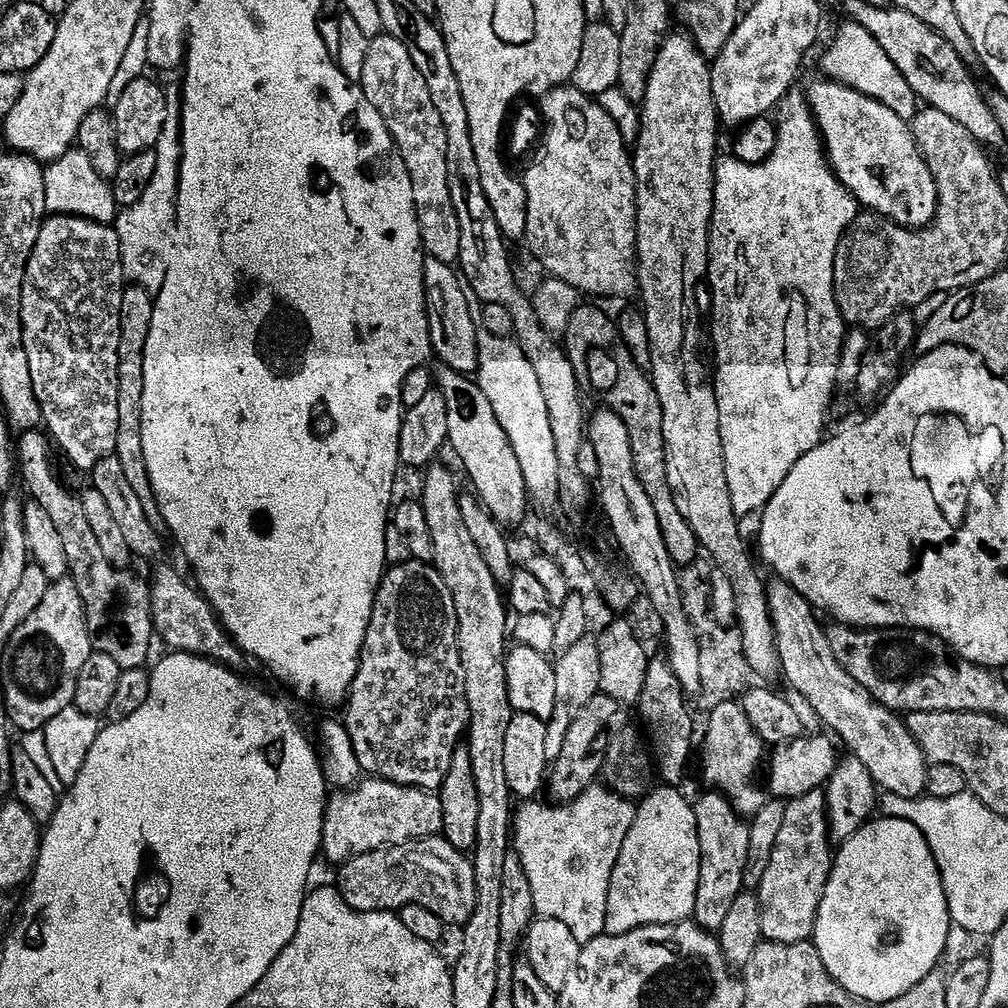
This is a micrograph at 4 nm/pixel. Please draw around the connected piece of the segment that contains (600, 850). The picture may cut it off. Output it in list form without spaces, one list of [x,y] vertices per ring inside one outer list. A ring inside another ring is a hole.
[[[593,786],[584,791],[578,799],[573,800],[570,804],[560,804],[552,806],[556,808],[542,808],[538,812],[538,834],[528,836],[524,840],[524,852],[519,853],[522,866],[526,870],[526,878],[530,880],[530,890],[534,894],[534,906],[537,913],[545,920],[557,920],[566,922],[574,934],[576,941],[580,945],[591,942],[594,938],[605,935],[604,927],[606,926],[606,898],[610,894],[610,878],[614,874],[614,866],[618,862],[618,854],[622,854],[622,842],[626,842],[626,834],[630,826],[634,826],[636,821],[636,808],[631,799],[625,799],[617,796],[615,792],[604,786]]]

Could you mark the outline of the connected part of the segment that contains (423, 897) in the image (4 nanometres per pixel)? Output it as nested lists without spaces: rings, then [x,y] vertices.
[[[427,836],[426,839],[411,840],[408,843],[388,845],[385,848],[358,855],[341,865],[338,890],[356,912],[383,912],[401,910],[411,904],[420,904],[438,916],[445,926],[463,926],[474,914],[477,902],[477,883],[474,881],[474,868],[471,859],[443,836]]]

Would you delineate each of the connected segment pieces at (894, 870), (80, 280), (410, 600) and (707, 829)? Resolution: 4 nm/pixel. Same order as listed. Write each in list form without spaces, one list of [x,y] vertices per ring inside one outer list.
[[[873,818],[864,827],[855,832],[849,840],[839,845],[832,861],[832,872],[826,882],[826,890],[822,894],[822,902],[818,906],[818,918],[816,919],[816,931],[814,943],[826,970],[840,985],[858,1000],[866,1000],[869,1005],[879,1006],[882,1002],[890,1002],[894,998],[902,998],[906,990],[914,990],[926,974],[937,971],[940,955],[948,948],[948,935],[954,932],[952,916],[948,912],[948,895],[942,886],[942,878],[938,870],[938,862],[934,862],[934,854],[918,826],[914,822],[894,820],[891,818]]]
[[[55,214],[49,215],[44,223],[40,226],[40,233],[38,234],[38,242],[34,246],[34,250],[30,254],[30,262],[26,270],[26,278],[24,279],[24,289],[22,290],[22,310],[20,317],[22,318],[22,326],[24,327],[24,345],[26,346],[26,358],[30,366],[30,378],[34,378],[34,394],[38,398],[38,402],[42,406],[42,414],[44,415],[44,424],[46,425],[46,432],[49,437],[58,445],[62,451],[68,455],[68,460],[76,468],[81,468],[84,474],[91,473],[94,466],[98,466],[98,462],[102,462],[102,458],[113,455],[116,451],[116,443],[118,442],[118,346],[120,345],[120,311],[122,310],[122,298],[124,297],[124,290],[126,281],[124,281],[124,268],[126,272],[126,262],[122,258],[122,250],[120,249],[120,239],[116,233],[115,227],[100,224],[96,220],[87,220],[81,216],[57,216]]]
[[[409,559],[408,564],[396,564],[387,569],[384,579],[380,581],[380,589],[376,591],[376,601],[372,607],[372,621],[368,624],[364,645],[360,651],[360,665],[358,674],[352,683],[352,690],[348,693],[346,709],[348,717],[343,717],[342,722],[348,728],[350,742],[354,742],[354,754],[358,754],[361,773],[369,777],[389,780],[395,784],[405,784],[407,788],[423,788],[425,790],[439,790],[446,774],[450,770],[450,762],[454,758],[457,748],[461,747],[462,737],[465,735],[468,723],[468,703],[464,695],[464,675],[462,674],[462,662],[458,650],[458,638],[456,637],[456,611],[454,610],[454,598],[450,590],[446,590],[446,582],[438,574],[438,570],[428,562]]]
[[[708,790],[700,801],[695,801],[694,807],[700,843],[700,877],[691,919],[700,928],[716,934],[719,933],[722,922],[726,922],[730,906],[745,891],[743,870],[746,869],[750,845],[749,821],[738,815],[732,803],[719,790]]]

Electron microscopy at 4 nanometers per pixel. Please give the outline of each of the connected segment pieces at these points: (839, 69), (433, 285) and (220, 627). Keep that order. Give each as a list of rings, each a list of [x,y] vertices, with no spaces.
[[[848,22],[837,34],[832,49],[824,56],[823,75],[890,106],[890,110],[903,120],[911,121],[918,111],[916,95],[914,90],[910,90],[910,82],[906,82],[902,70],[898,70],[898,66],[890,60],[890,54],[882,50],[870,33],[855,22]]]
[[[428,256],[424,261],[424,293],[435,359],[440,359],[448,367],[449,373],[475,373],[480,367],[480,343],[476,337],[478,320],[466,302],[466,294],[462,294],[462,280],[457,269]]]
[[[160,568],[150,576],[152,626],[155,635],[159,639],[161,636],[173,652],[205,656],[207,660],[231,668],[233,672],[243,673],[244,667],[250,664],[249,657],[237,648],[235,640],[224,631],[224,625],[216,617],[216,611],[207,598],[189,584],[172,568]]]

